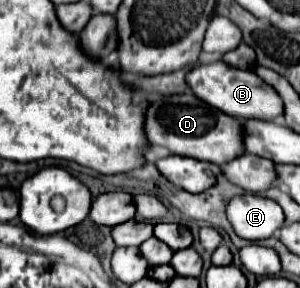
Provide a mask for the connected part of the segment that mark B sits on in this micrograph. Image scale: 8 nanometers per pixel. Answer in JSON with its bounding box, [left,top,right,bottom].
[187,61,283,121]

